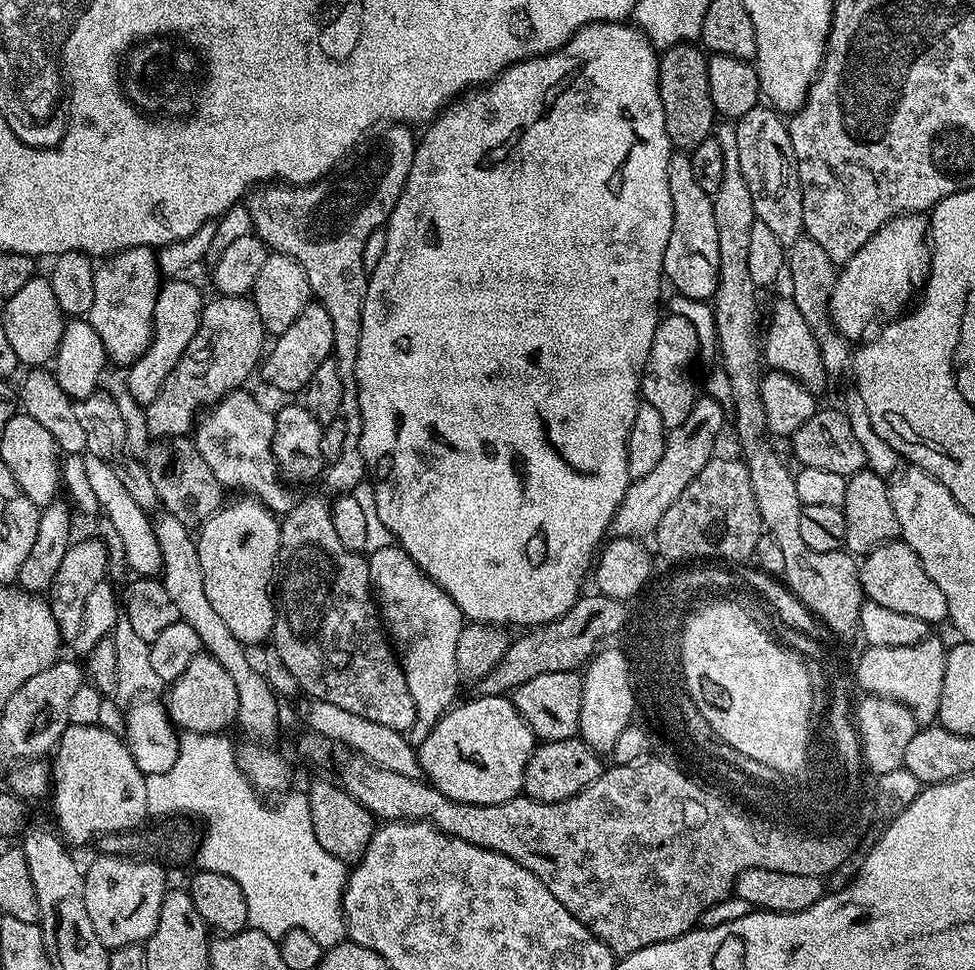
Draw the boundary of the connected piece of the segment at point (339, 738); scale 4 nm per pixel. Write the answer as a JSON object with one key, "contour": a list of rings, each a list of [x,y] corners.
{"contour":[[[309,699],[307,703],[304,708],[307,731],[315,732],[317,736],[325,736],[327,740],[366,758],[382,770],[394,770],[394,774],[406,774],[406,778],[417,778],[421,775],[417,749],[407,740],[409,737],[405,733],[390,726],[382,726],[382,722],[370,722],[370,718],[362,718],[362,714],[350,714],[350,710],[334,706],[334,702]]]}

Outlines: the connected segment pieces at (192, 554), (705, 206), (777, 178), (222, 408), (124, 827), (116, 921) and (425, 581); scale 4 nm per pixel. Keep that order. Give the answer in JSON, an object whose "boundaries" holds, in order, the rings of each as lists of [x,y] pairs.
{"boundaries":[[[[161,515],[161,520],[155,521],[155,529],[158,544],[162,552],[162,579],[166,586],[166,594],[177,608],[181,620],[185,620],[189,626],[193,627],[200,639],[200,647],[209,656],[213,656],[218,662],[222,662],[222,667],[226,669],[226,674],[234,678],[234,687],[238,690],[238,714],[236,724],[252,740],[272,740],[276,736],[276,731],[280,728],[280,708],[276,705],[278,696],[272,691],[263,676],[261,669],[248,661],[249,649],[240,643],[234,634],[218,618],[214,611],[214,606],[210,606],[210,598],[206,598],[206,582],[202,578],[202,562],[198,562],[195,539],[190,535],[189,525],[178,522],[172,516]]],[[[673,154],[668,163],[668,185],[670,186],[670,202],[672,203],[672,229],[670,242],[666,242],[664,255],[664,276],[676,287],[675,291],[691,300],[711,301],[718,286],[718,228],[714,226],[714,208],[712,197],[698,181],[694,179],[692,157],[688,154]]],[[[757,106],[742,114],[735,125],[738,162],[742,166],[742,178],[746,178],[746,186],[750,186],[754,214],[773,232],[780,244],[791,246],[805,235],[805,230],[798,166],[794,158],[794,146],[790,146],[785,117],[771,106]]],[[[237,390],[223,396],[199,417],[194,428],[196,449],[198,454],[202,454],[202,462],[214,470],[214,478],[218,478],[225,489],[232,490],[241,484],[261,502],[283,498],[285,485],[272,456],[275,421],[275,415],[267,412],[248,390]]],[[[100,722],[92,725],[69,723],[50,760],[52,774],[50,801],[52,800],[52,812],[56,815],[57,826],[55,827],[64,844],[68,846],[88,844],[92,839],[93,843],[97,838],[109,836],[115,832],[130,832],[139,829],[141,827],[139,824],[149,819],[145,774],[134,762],[125,741],[103,726],[104,724]]],[[[100,854],[100,855],[97,855],[97,857],[98,857],[97,860],[94,861],[92,865],[90,866],[87,865],[86,871],[84,873],[84,889],[86,890],[86,910],[90,914],[90,922],[92,923],[92,925],[94,925],[94,931],[98,933],[98,938],[102,938],[102,942],[106,945],[107,948],[109,948],[109,950],[114,948],[121,948],[122,946],[130,946],[131,944],[144,944],[154,934],[154,930],[158,926],[158,910],[162,910],[162,898],[164,897],[164,893],[166,891],[166,883],[164,884],[164,872],[162,869],[159,868],[159,866],[161,867],[161,865],[157,863],[155,859],[152,859],[153,861],[152,860],[136,860],[140,858],[133,858],[131,855],[113,856],[111,854]]],[[[393,546],[371,553],[367,557],[368,573],[372,579],[374,599],[382,617],[382,623],[390,637],[390,643],[399,659],[400,668],[404,671],[406,686],[410,686],[410,698],[414,698],[416,707],[417,733],[428,732],[440,720],[440,717],[453,707],[457,699],[456,691],[462,687],[458,666],[454,662],[454,649],[458,647],[458,634],[465,626],[464,615],[458,610],[454,598],[442,590],[435,580],[431,580],[414,561],[405,554],[403,548]]]]}

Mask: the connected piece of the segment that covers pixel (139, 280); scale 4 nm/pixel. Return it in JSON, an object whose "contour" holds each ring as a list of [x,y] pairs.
{"contour":[[[127,248],[103,257],[101,264],[94,274],[94,302],[86,319],[98,332],[107,359],[116,366],[131,366],[152,341],[154,304],[162,283],[158,256],[150,248]]]}

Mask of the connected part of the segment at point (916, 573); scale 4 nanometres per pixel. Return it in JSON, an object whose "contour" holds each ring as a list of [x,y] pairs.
{"contour":[[[903,539],[891,540],[889,544],[878,546],[870,555],[863,557],[860,564],[860,584],[864,588],[867,599],[878,602],[878,606],[886,606],[886,610],[898,610],[898,614],[910,614],[914,618],[922,618],[930,626],[945,623],[948,620],[946,594],[938,590],[926,574],[918,554]]]}

